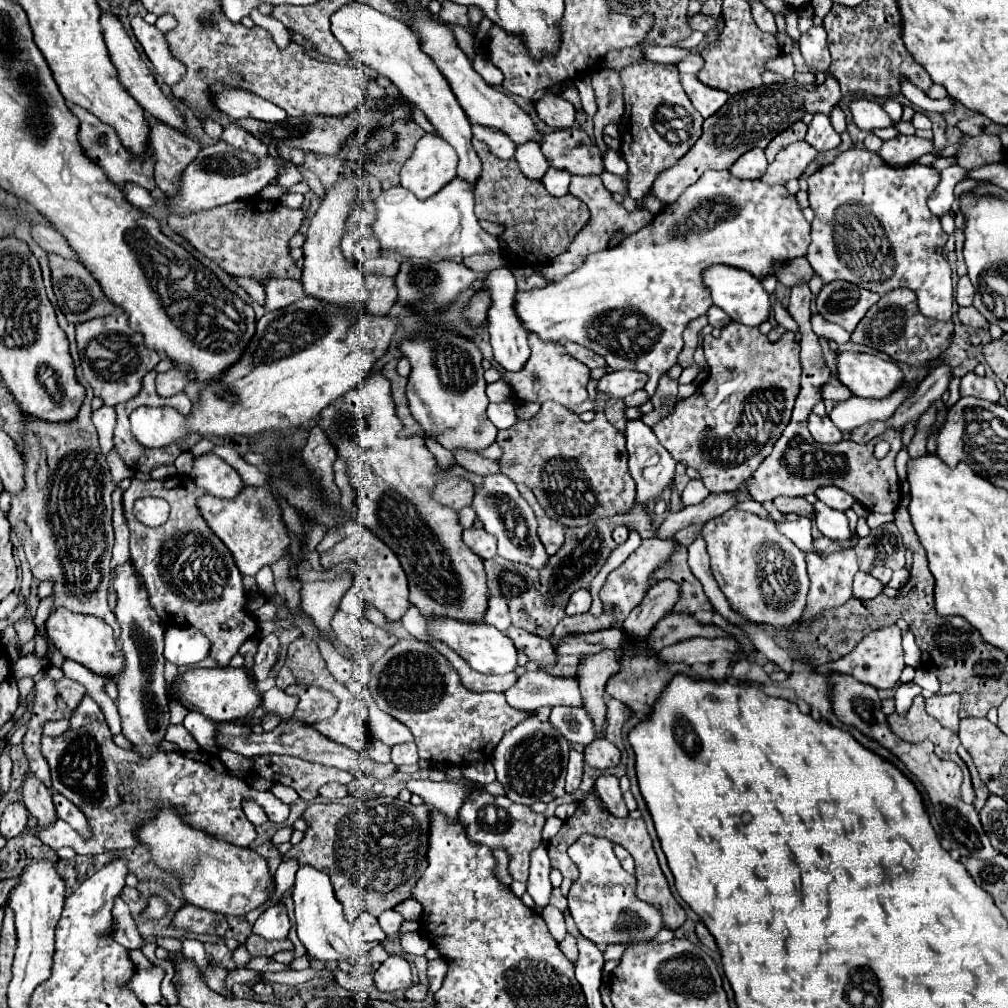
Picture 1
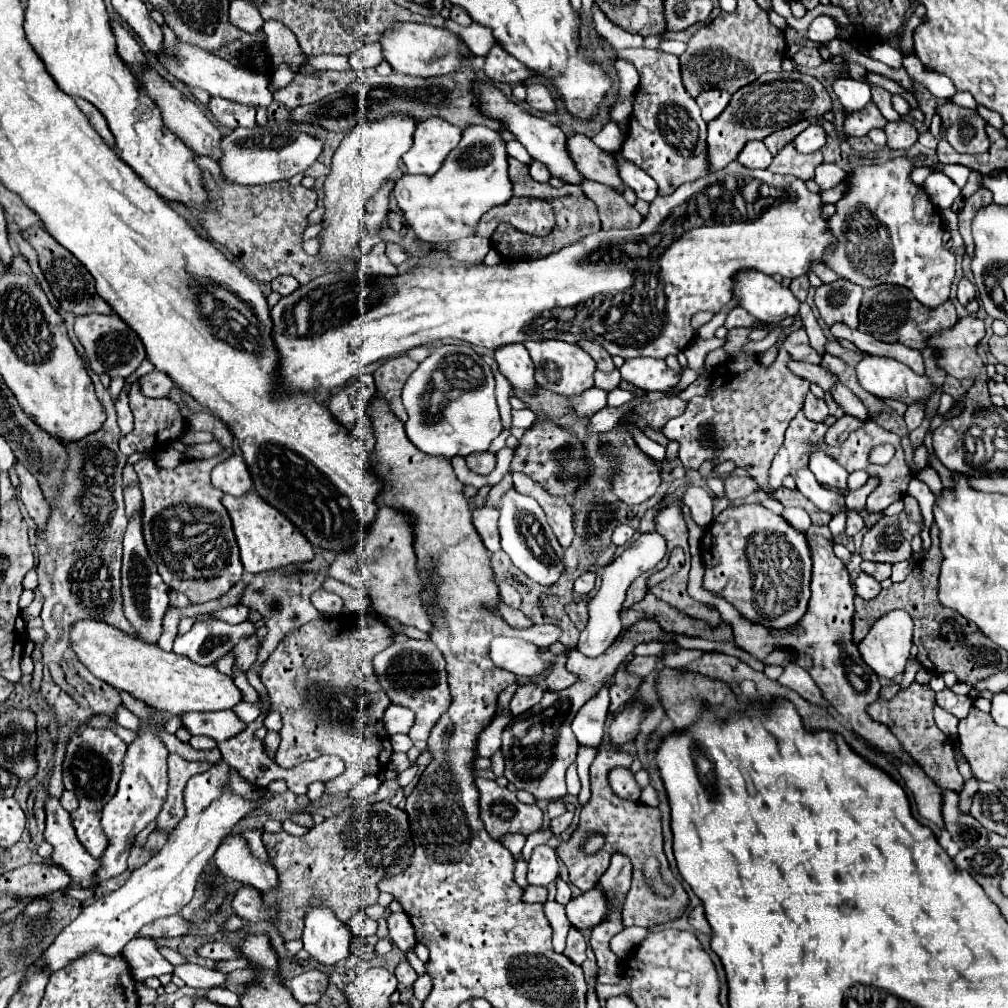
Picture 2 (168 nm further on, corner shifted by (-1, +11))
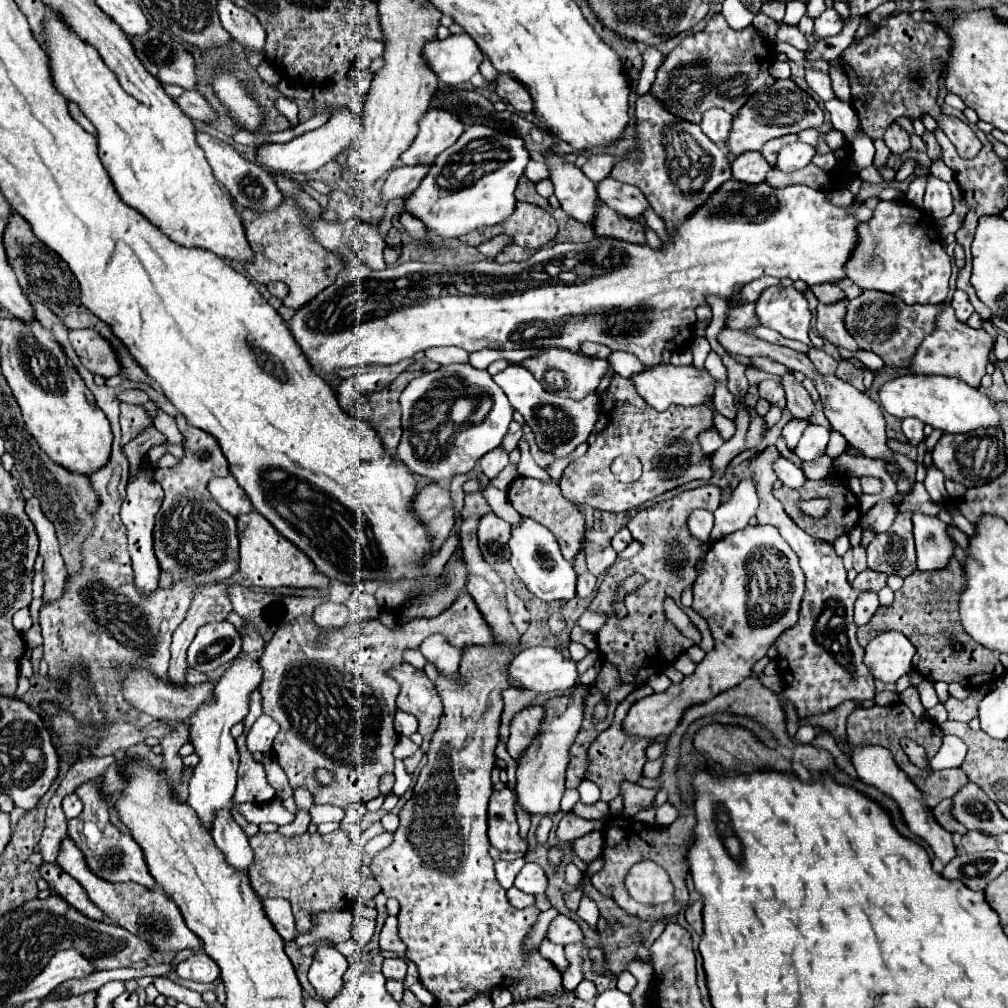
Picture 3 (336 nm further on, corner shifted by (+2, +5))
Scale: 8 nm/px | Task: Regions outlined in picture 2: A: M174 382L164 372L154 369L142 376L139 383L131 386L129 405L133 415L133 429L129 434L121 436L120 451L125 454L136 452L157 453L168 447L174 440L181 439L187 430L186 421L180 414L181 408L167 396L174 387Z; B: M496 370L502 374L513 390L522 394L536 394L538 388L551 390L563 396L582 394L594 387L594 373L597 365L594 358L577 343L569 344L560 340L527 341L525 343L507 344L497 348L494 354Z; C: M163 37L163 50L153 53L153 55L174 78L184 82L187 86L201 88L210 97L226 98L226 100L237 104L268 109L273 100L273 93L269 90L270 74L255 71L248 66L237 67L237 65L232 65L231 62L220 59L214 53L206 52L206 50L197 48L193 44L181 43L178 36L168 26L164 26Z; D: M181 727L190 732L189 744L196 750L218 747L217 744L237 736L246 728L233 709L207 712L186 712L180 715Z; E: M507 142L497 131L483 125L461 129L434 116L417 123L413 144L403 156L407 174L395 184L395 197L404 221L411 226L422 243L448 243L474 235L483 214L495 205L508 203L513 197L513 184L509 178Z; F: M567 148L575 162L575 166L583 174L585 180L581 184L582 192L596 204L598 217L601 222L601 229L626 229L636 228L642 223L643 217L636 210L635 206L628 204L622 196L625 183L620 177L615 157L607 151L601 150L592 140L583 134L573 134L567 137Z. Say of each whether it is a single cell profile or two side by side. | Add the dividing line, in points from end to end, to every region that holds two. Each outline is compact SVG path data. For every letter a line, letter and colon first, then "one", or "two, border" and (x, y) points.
A: two, border (139, 383), (138, 386), (143, 395), (154, 398), (166, 397)
B: two, border (524, 343), (525, 350), (534, 364), (535, 381), (541, 386)
C: one
D: two, border (191, 736), (206, 735), (217, 743)
E: two, border (463, 129), (457, 144), (432, 174), (408, 173)
F: two, border (585, 179), (604, 183), (621, 192)

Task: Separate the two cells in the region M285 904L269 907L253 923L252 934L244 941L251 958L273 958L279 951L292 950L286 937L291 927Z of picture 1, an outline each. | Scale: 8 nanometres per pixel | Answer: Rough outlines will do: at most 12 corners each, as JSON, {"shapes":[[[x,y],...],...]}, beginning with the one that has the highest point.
{"shapes":[[[285,904],[274,905],[253,923],[252,934],[266,941],[288,936]],[[251,934],[244,941],[251,958],[273,958],[292,942],[266,941]]]}

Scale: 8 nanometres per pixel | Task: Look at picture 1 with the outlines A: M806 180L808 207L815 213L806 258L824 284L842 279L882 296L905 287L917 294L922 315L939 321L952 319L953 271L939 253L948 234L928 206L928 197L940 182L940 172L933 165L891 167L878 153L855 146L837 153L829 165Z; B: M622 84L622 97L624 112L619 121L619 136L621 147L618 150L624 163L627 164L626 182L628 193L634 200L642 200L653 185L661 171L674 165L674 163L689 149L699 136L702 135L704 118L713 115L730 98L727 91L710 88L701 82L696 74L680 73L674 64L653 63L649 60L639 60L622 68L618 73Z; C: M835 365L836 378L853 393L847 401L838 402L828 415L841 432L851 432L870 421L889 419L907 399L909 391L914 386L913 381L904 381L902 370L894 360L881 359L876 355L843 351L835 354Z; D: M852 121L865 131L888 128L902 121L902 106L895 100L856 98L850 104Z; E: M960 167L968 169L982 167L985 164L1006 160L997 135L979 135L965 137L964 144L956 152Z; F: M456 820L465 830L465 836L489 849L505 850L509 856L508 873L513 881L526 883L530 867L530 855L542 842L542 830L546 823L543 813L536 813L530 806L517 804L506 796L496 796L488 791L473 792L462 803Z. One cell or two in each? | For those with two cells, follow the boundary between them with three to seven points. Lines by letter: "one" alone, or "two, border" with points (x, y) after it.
A: one
B: two, border (680, 73), (678, 77), (684, 92), (692, 105), (704, 117)
C: two, border (904, 381), (890, 393), (880, 398), (853, 396)
D: two, border (881, 101), (882, 109), (891, 120), (892, 125)
E: one
F: one

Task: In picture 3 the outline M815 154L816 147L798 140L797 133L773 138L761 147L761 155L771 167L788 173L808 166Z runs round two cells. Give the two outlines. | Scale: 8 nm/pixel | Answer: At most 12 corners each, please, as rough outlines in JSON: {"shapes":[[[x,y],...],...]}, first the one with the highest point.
{"shapes":[[[797,133],[768,140],[761,155],[774,167],[781,148],[796,140]],[[796,140],[781,148],[774,167],[808,166],[816,147]]]}

